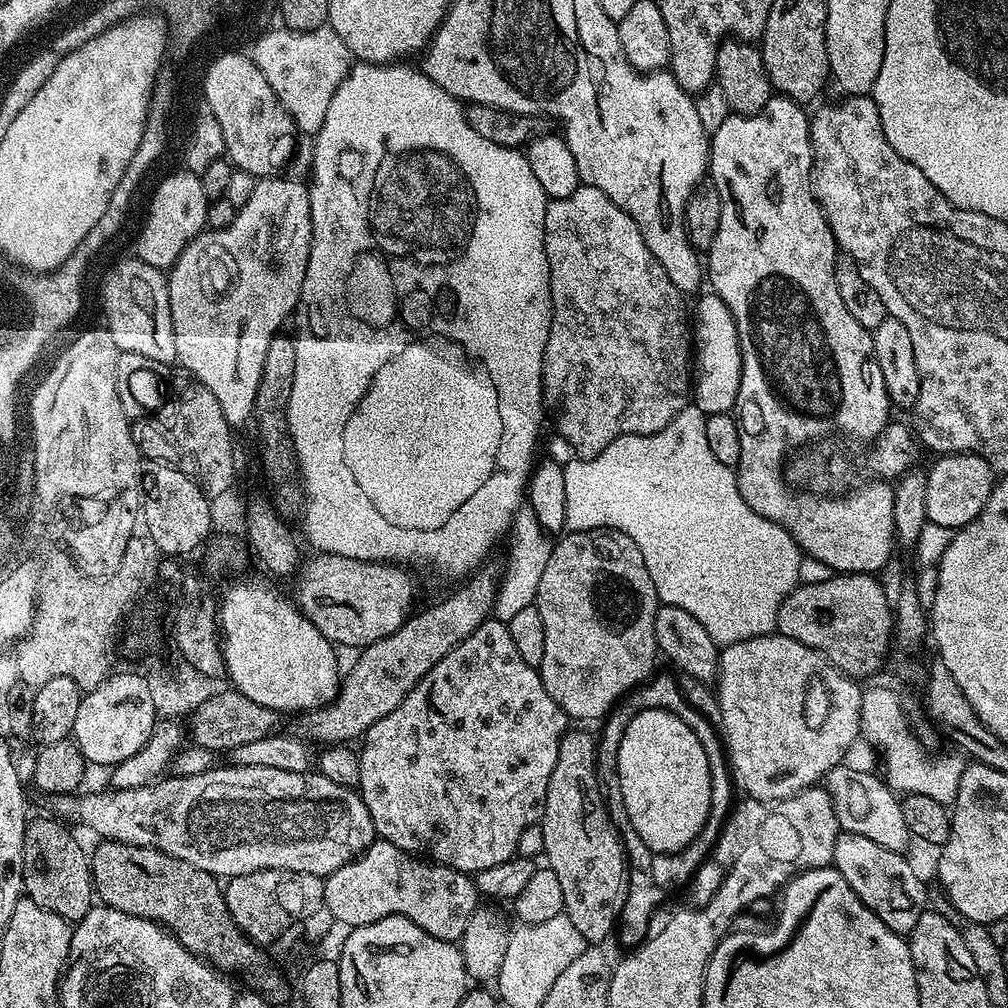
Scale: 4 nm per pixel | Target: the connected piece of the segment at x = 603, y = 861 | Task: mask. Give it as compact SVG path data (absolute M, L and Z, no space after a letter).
M569 730L560 737L558 762L554 762L554 774L550 774L550 786L546 790L544 815L539 821L544 839L542 853L547 867L558 874L558 883L562 885L562 898L564 899L563 913L574 922L574 927L582 934L582 938L592 946L603 945L608 935L613 935L617 927L622 906L626 906L628 893L628 874L624 843L620 841L620 834L616 830L613 817L608 817L604 809L604 800L600 797L602 781L596 771L597 741L588 732L575 732Z

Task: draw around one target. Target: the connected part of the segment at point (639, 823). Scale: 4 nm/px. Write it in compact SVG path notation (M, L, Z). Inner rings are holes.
M661 708L642 710L642 714L638 714L630 726L626 726L616 755L616 780L620 784L620 796L624 799L623 815L630 818L634 830L638 830L638 838L646 842L653 854L677 852L694 842L698 830L702 830L710 814L712 778L706 750L702 750L698 734L694 734L694 730L690 730L682 718Z

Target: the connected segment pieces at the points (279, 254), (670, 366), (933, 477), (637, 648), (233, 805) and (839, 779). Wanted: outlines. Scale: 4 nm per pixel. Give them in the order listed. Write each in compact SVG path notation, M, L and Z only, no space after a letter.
M260 178L257 179L254 186L254 194L250 194L250 202L236 209L236 217L230 226L225 228L213 228L205 230L200 235L195 236L190 243L182 250L180 257L172 263L170 271L167 273L168 297L170 298L170 318L172 319L172 329L174 330L174 346L176 347L176 360L183 371L188 372L214 398L218 398L218 406L222 406L222 414L226 418L229 426L238 428L253 419L255 410L255 394L262 380L263 363L266 360L266 352L270 347L270 342L281 331L284 319L288 315L297 311L300 302L300 291L302 282L306 274L308 265L308 255L310 254L310 242L312 241L312 219L310 218L310 198L308 189L299 180L290 180L287 178Z
M581 183L580 187L574 190L574 194L570 194L561 200L551 201L544 210L544 249L546 250L546 258L550 266L550 294L552 295L552 325L548 331L548 342L546 344L546 354L542 362L542 382L544 383L544 395L549 401L557 400L560 403L560 418L558 420L558 430L561 436L567 440L574 453L579 459L592 459L602 452L610 444L610 442L624 435L648 435L650 433L658 433L664 429L675 416L684 408L689 407L690 397L694 392L694 358L670 358L668 354L656 354L654 352L664 352L664 348L674 346L666 340L660 340L658 344L654 344L652 348L648 348L646 344L642 344L640 334L636 334L638 330L624 330L622 324L618 324L616 318L612 318L612 312L606 312L606 302L614 302L614 294L616 294L616 284L618 280L614 280L616 272L622 272L620 260L626 254L644 254L645 242L642 234L638 230L638 226L634 222L634 218L630 218L630 214L626 214L624 209L618 207L614 202L610 202L610 198L606 198L606 194L602 194L602 190L598 190L592 184Z
M968 452L944 454L932 469L927 469L928 485L926 486L926 514L929 521L938 526L946 526L953 530L965 528L971 520L986 506L994 487L993 468L980 456L971 456Z
M595 528L589 532L568 532L557 540L560 541L557 543L555 541L551 545L552 553L546 562L546 570L542 570L542 578L538 581L538 594L534 605L538 614L542 614L542 626L546 626L546 647L542 653L542 662L538 671L542 678L542 686L546 686L546 694L550 694L554 702L558 702L558 706L568 717L573 721L597 720L600 722L633 688L643 684L653 675L652 667L656 664L656 656L658 658L655 638L655 614L658 601L654 582L650 578L650 570L646 570L646 562L642 562L642 550L638 550L638 546L634 546L634 542L626 534Z
M211 767L190 777L168 776L146 787L86 794L74 804L79 820L97 837L140 848L156 848L182 859L220 880L262 869L288 869L327 878L377 839L376 827L359 791L338 785L319 772L277 770L273 767Z
M848 767L831 768L826 777L826 787L841 832L862 834L862 838L871 838L885 850L907 853L910 833L906 826L906 818L902 814L901 797L893 792L883 779L879 780L874 773L859 772L856 768Z

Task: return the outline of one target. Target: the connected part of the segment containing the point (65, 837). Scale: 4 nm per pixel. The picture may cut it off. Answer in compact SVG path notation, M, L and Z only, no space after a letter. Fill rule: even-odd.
M48 814L29 819L24 835L24 891L27 899L38 902L46 910L58 914L69 922L79 922L94 906L94 885L89 853L63 828L59 819Z

